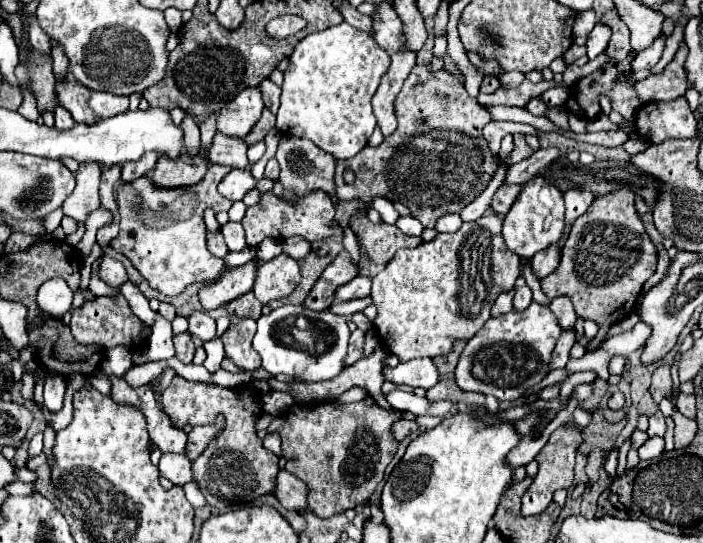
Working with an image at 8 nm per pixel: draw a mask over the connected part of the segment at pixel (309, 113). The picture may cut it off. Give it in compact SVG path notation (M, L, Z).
M348 23L306 35L290 55L288 69L284 71L276 129L284 135L310 139L338 159L354 157L376 127L370 99L388 65L390 55L368 33Z

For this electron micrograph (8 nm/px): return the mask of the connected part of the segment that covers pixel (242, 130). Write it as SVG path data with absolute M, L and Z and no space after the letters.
M258 87L244 89L236 99L232 99L222 107L216 121L218 131L224 135L244 139L260 119L262 109L264 109L264 101L260 97Z

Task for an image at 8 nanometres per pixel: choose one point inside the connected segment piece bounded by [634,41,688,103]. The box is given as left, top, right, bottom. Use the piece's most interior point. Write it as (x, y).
(671, 83)

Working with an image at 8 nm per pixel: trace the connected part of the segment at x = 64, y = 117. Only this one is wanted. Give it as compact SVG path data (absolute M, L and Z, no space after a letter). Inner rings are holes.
M58 105L58 107L54 109L54 115L56 115L56 127L58 127L58 129L70 129L70 127L74 125L72 115L70 115L62 105Z

